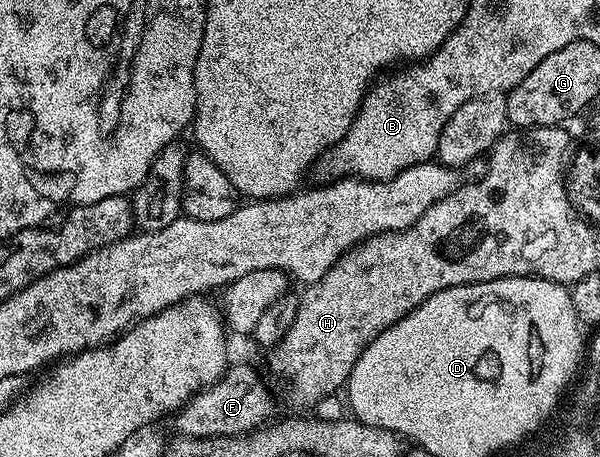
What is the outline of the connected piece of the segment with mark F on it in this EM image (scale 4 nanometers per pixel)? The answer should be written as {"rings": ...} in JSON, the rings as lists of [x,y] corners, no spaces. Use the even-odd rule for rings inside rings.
{"rings":[[[228,365],[227,370],[211,386],[175,411],[176,435],[184,438],[232,438],[234,434],[250,434],[268,421],[275,398],[263,378],[251,366]]]}

